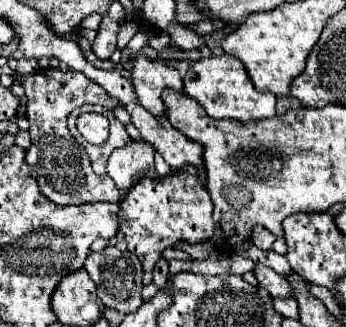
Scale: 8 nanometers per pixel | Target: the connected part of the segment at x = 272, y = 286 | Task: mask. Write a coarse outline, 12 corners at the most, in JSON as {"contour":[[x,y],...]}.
{"contour":[[270,267],[254,269],[274,299],[294,299],[294,289]]}

